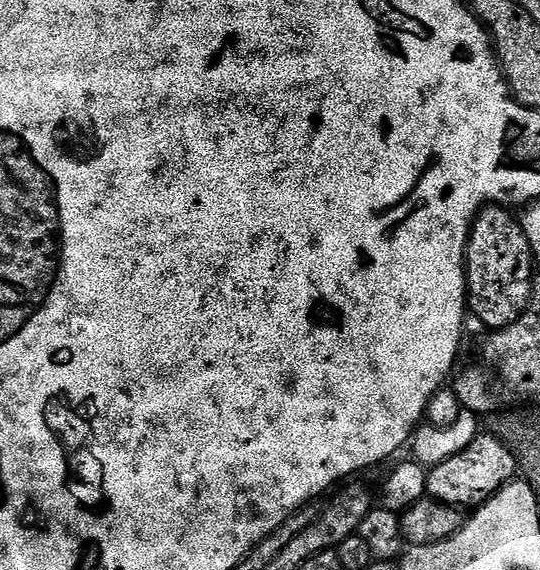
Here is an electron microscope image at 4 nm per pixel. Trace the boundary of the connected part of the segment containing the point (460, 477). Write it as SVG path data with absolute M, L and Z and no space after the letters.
M485 431L478 435L463 451L451 455L451 459L443 459L443 463L432 466L428 470L427 494L432 500L441 501L444 505L476 507L494 497L508 481L514 480L518 473L517 460L513 452L498 437L494 437L492 433Z

